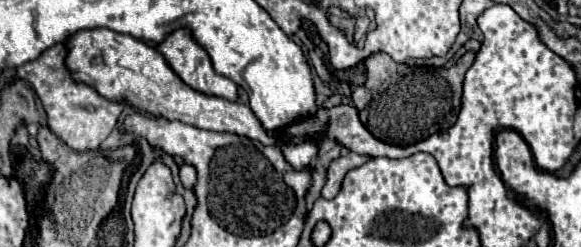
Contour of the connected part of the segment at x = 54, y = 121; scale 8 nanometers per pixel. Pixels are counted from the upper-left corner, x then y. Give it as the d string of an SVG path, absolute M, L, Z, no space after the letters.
M63 43L51 47L49 51L43 51L35 61L29 61L21 67L17 67L17 77L31 83L37 97L41 99L45 113L47 113L47 127L65 139L65 143L75 151L89 151L97 149L101 141L113 131L121 111L123 103L113 103L97 95L91 87L79 85L69 77L69 71L65 69L65 47Z

